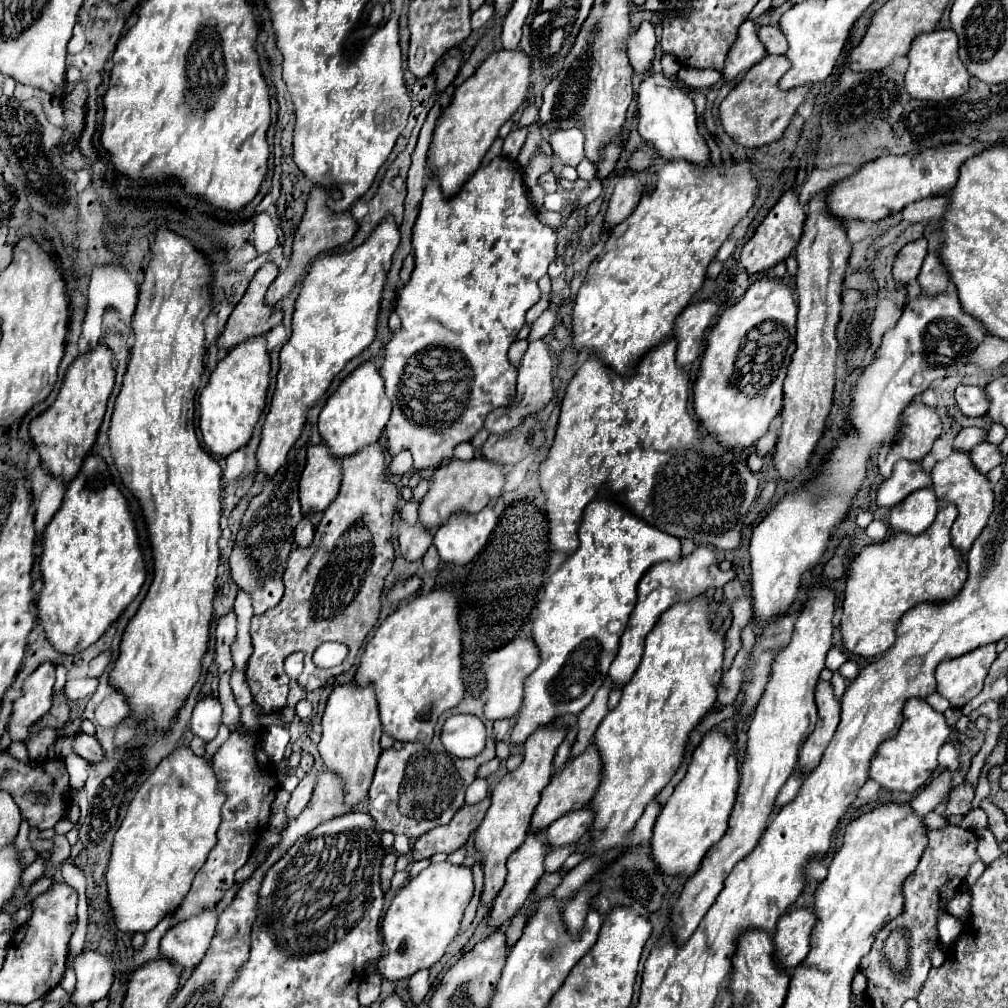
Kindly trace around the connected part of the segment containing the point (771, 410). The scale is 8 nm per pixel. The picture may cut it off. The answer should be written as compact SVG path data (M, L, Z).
M760 278L754 280L740 302L728 308L708 334L706 350L700 362L698 378L694 382L694 412L700 420L700 430L704 434L714 434L714 438L728 450L750 448L768 432L772 418L782 410L782 382L786 378L786 366L790 364L794 352L794 316L796 316L794 292L788 280Z

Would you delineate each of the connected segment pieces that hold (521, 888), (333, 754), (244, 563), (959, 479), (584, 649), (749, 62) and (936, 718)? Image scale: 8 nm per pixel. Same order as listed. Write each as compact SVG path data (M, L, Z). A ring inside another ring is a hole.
M538 832L538 834L528 834L526 842L520 846L520 850L516 850L510 858L508 858L508 878L506 878L506 884L504 888L500 890L498 898L494 900L494 906L490 910L490 916L488 916L488 926L492 930L500 930L500 928L506 928L508 922L516 916L516 912L524 906L524 902L528 900L528 896L532 894L536 882L540 880L540 876L544 874L544 856L550 852L546 842L542 840L544 832Z
M354 682L336 686L328 698L324 716L322 716L322 740L318 742L318 752L322 764L342 780L344 804L350 810L362 810L368 800L368 788L372 784L376 764L380 758L380 716L376 706L376 696L372 686L360 688Z
M368 348L368 350L364 350L360 356L352 358L344 366L344 370L330 384L328 392L322 396L322 400L310 410L306 426L304 426L300 438L296 440L296 444L288 452L288 462L268 480L268 484L264 484L264 490L250 500L250 506L248 506L244 518L242 518L242 524L240 524L240 530L236 534L236 542L234 542L232 554L230 554L230 574L232 574L234 584L240 590L250 594L252 606L254 606L254 614L262 614L268 608L274 608L284 596L282 576L286 572L288 554L294 548L294 528L302 520L302 510L300 510L300 502L298 502L298 482L300 482L300 476L302 476L302 470L304 470L304 464L306 464L306 450L310 446L322 442L318 426L316 426L318 414L320 414L324 402L330 398L330 394L334 394L334 390L342 384L342 380L352 370L356 370L362 362L366 362L370 358L372 358L372 352Z
M952 452L946 460L938 462L932 470L932 488L940 502L944 504L956 504L958 518L952 526L952 544L960 552L968 552L974 544L974 540L980 536L982 528L986 526L992 510L994 510L994 492L992 484L986 476L982 476L978 470L974 470L968 454Z
M600 498L594 500L582 516L580 528L580 546L566 558L566 562L556 570L550 582L543 587L536 603L535 619L532 624L532 640L540 650L540 666L524 680L524 700L516 718L516 726L510 734L510 742L522 746L526 738L540 726L550 726L554 718L564 714L580 714L594 698L596 690L604 684L608 668L618 654L618 642L622 632L610 632L610 622L620 622L624 630L630 618L630 612L636 606L636 588L640 578L658 562L678 562L680 540L650 528L640 518L624 512L616 502Z
M746 20L740 30L738 30L738 40L732 46L732 50L728 52L724 70L722 70L722 78L724 80L734 80L738 74L744 74L746 70L750 70L754 64L758 64L764 56L766 50L762 46L762 42L758 40L758 34L754 34L754 22Z
M910 698L904 704L904 722L898 734L878 746L872 764L870 764L870 780L878 782L886 790L902 790L902 792L916 792L920 790L926 780L936 770L936 756L944 742L950 740L952 730L946 724L944 714L932 710L926 700Z

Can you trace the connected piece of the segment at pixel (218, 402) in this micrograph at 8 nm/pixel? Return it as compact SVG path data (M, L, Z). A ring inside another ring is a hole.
M252 338L244 346L232 348L224 360L214 368L208 386L200 392L200 430L204 446L216 456L228 456L246 446L260 414L266 406L270 358L266 350L266 338Z

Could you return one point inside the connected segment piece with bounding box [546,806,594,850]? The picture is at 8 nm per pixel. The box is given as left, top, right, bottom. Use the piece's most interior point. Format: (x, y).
(569, 829)

